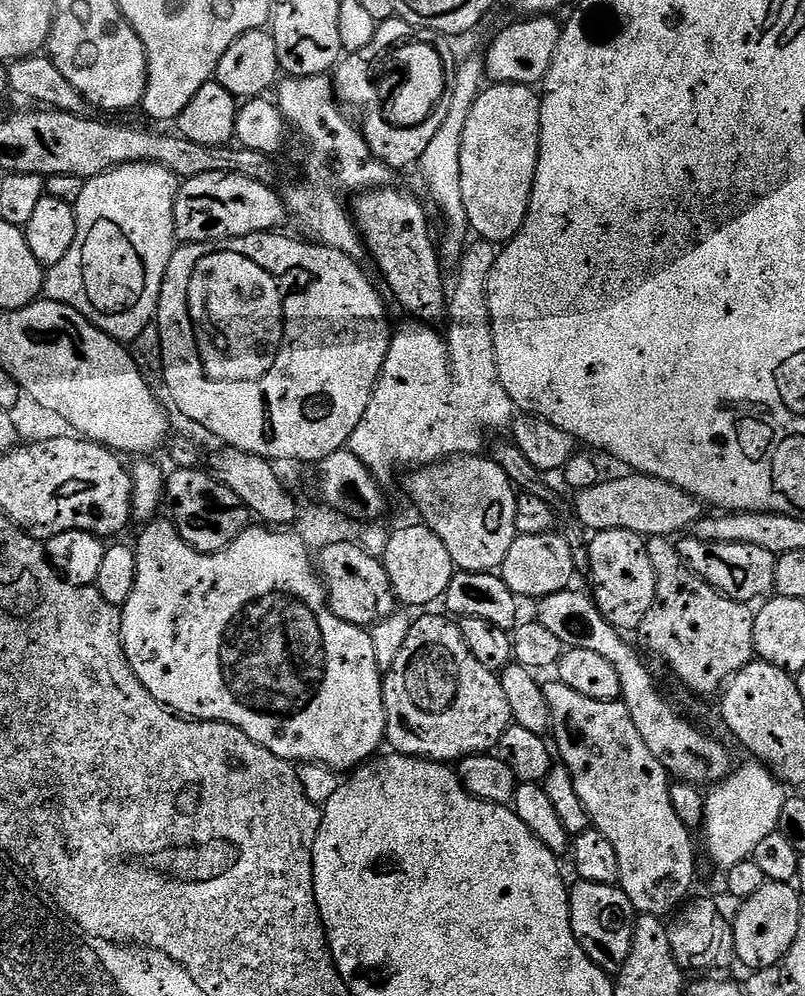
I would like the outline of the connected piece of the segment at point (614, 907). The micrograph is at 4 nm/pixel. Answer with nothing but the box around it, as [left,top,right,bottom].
[568,879,638,973]

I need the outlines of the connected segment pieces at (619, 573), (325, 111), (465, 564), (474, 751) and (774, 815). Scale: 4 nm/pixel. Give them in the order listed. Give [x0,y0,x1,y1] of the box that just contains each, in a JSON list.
[[590,530,656,629],[275,75,390,258],[407,454,518,572],[383,616,513,765],[702,763,785,870]]

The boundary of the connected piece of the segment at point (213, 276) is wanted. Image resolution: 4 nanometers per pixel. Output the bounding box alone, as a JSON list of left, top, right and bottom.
[188,248,284,381]

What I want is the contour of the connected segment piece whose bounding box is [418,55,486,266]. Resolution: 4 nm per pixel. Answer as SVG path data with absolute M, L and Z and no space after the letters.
M479 55L468 56L461 64L459 61L455 65L455 70L456 79L450 84L452 93L446 101L446 118L442 121L442 126L438 126L434 138L430 138L430 143L426 145L426 150L418 161L420 176L424 179L424 184L428 187L433 202L440 207L440 212L444 215L444 237L439 237L438 251L441 261L448 266L449 264L459 265L464 256L464 249L470 243L466 206L462 202L462 162L460 161L462 130L466 130L466 118L470 118L470 110L486 84L484 62Z

